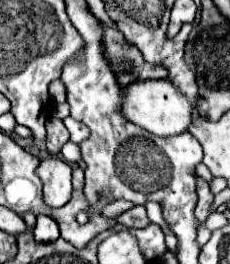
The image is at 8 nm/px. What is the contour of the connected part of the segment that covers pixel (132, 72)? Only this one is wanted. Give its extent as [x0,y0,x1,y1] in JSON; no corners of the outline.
[105,26,167,84]

